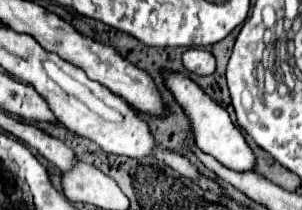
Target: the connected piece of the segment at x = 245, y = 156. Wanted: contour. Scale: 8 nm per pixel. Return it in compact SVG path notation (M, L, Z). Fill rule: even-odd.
M164 73L164 81L166 81L168 89L172 89L176 101L188 113L190 123L194 127L196 145L204 153L212 155L224 167L228 167L232 171L238 171L238 173L246 173L246 171L254 171L256 169L256 155L248 147L242 131L232 123L232 119L230 119L230 115L228 115L226 109L222 109L220 105L216 105L216 101L212 101L194 81L188 81L188 77L180 77L180 73Z

